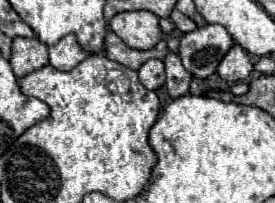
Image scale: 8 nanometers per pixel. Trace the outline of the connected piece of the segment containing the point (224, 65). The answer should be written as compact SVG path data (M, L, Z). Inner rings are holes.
M235 44L227 54L225 58L221 60L219 68L217 68L217 74L229 82L229 84L235 84L235 82L241 82L241 80L247 80L249 74L253 70L253 64L249 60L249 54L239 46Z

